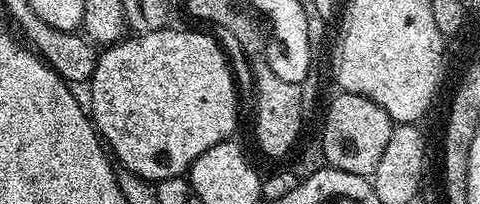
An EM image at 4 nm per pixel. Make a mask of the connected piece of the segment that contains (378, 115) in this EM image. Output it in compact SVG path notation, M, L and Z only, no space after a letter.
M355 92L345 98L338 98L334 101L326 129L321 133L324 161L330 167L345 170L349 174L368 178L374 176L377 162L381 162L381 154L385 154L385 146L389 146L394 125L385 110L371 99L365 99Z

